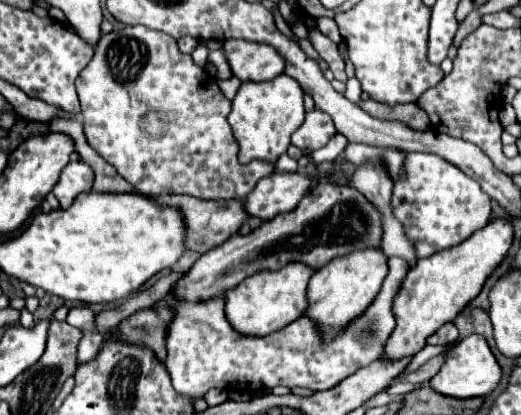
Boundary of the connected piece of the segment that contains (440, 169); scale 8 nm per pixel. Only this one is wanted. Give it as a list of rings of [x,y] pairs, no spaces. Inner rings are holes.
[[[435,153],[405,155],[403,173],[393,185],[391,209],[403,225],[407,239],[415,245],[417,259],[463,243],[491,221],[491,199],[479,183]]]

